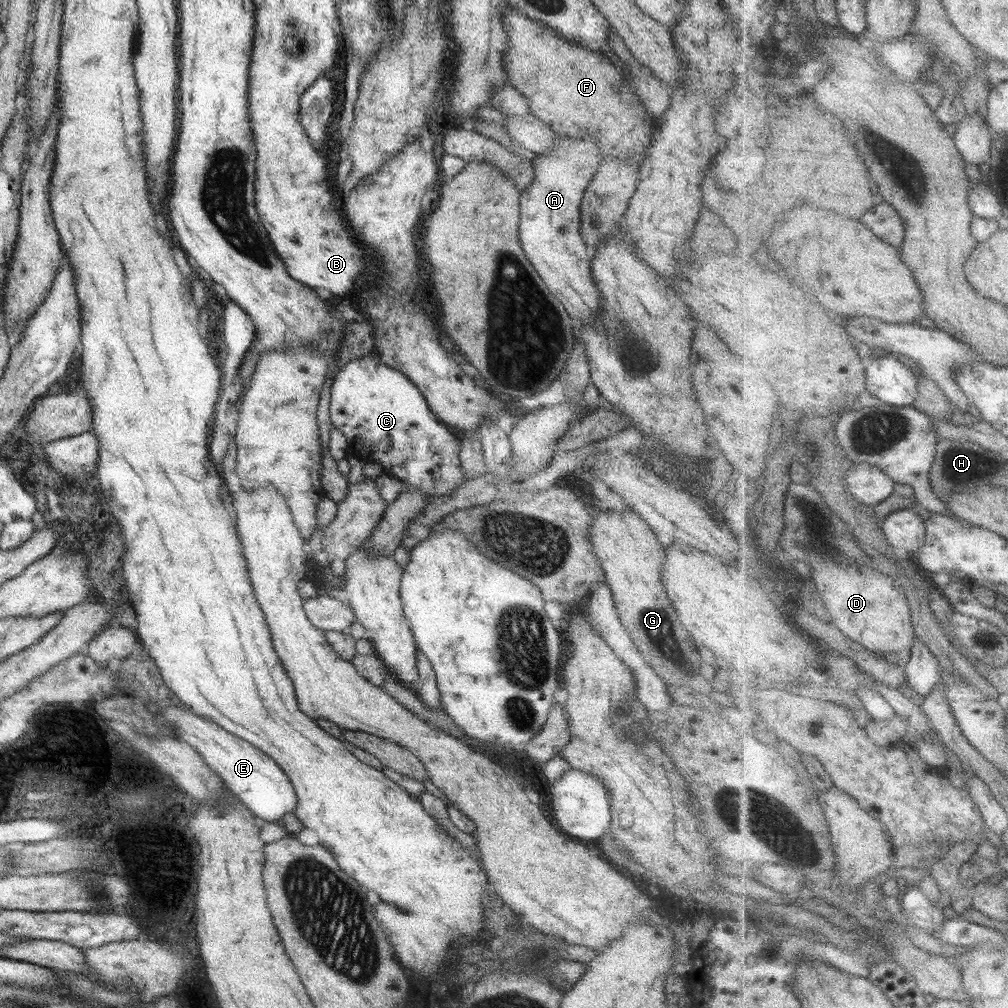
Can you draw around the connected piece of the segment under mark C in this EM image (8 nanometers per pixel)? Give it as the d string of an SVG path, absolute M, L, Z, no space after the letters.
M376 355L356 357L344 364L334 377L329 415L333 428L343 432L347 438L348 456L356 456L366 463L378 462L384 468L383 473L433 497L452 492L466 480L460 468L458 434L428 408L420 390L403 372L378 362L377 359Z

